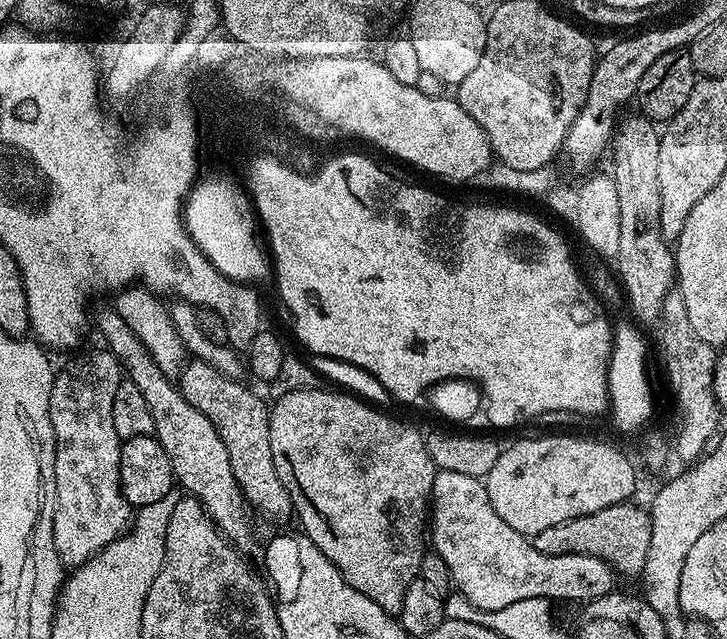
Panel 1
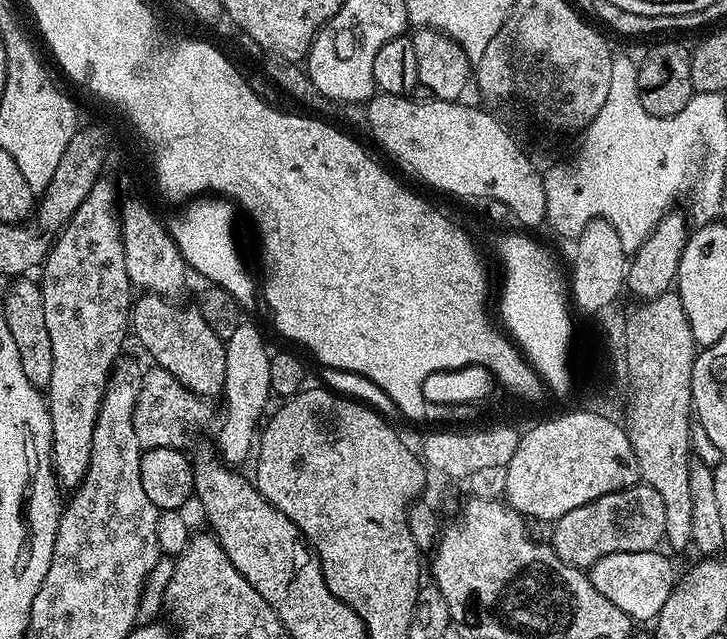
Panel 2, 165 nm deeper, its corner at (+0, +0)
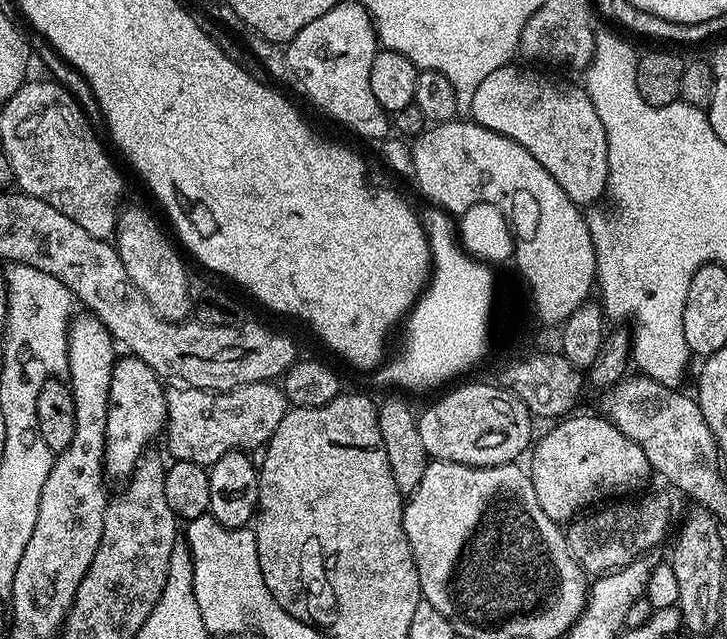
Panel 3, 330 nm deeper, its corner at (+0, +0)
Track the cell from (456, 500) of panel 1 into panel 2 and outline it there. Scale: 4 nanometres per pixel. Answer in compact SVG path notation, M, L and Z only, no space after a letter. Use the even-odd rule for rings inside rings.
M663 551L623 552L622 554L606 554L606 558L598 558L586 575L589 582L602 594L602 598L610 598L618 610L622 610L633 622L640 620L655 621L656 616L670 598L670 590L676 585L678 572L663 556Z

